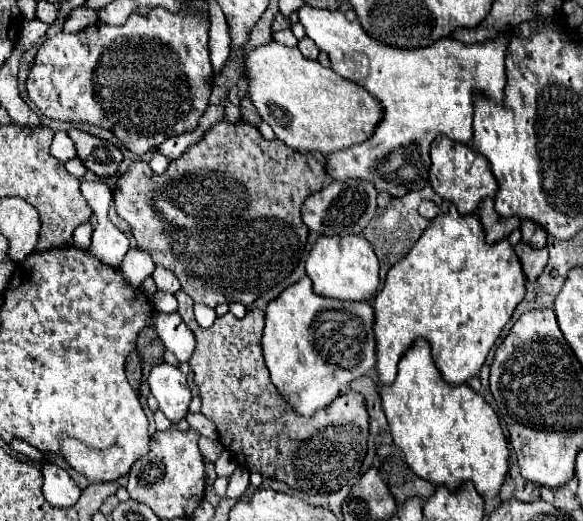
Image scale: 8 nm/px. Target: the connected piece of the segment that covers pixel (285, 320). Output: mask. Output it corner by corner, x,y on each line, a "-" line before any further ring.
308,276
288,286
278,298
270,300
266,306
266,326
262,336
262,352
266,368
270,370
272,384
278,388
282,398
292,406
294,412
302,416
314,416
318,410
326,408
340,392
344,392
352,380
370,374
376,364
374,354
374,310
370,302
340,302
332,298
322,298
312,292
312,282

